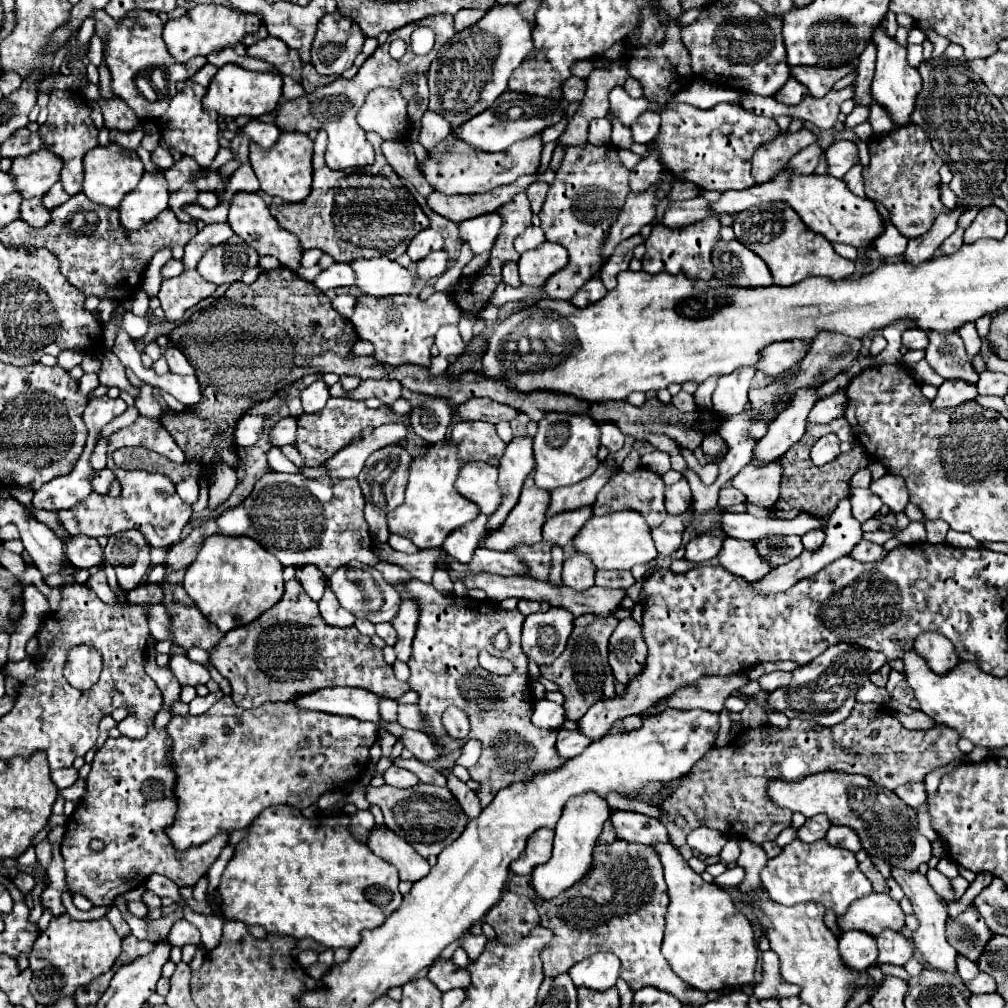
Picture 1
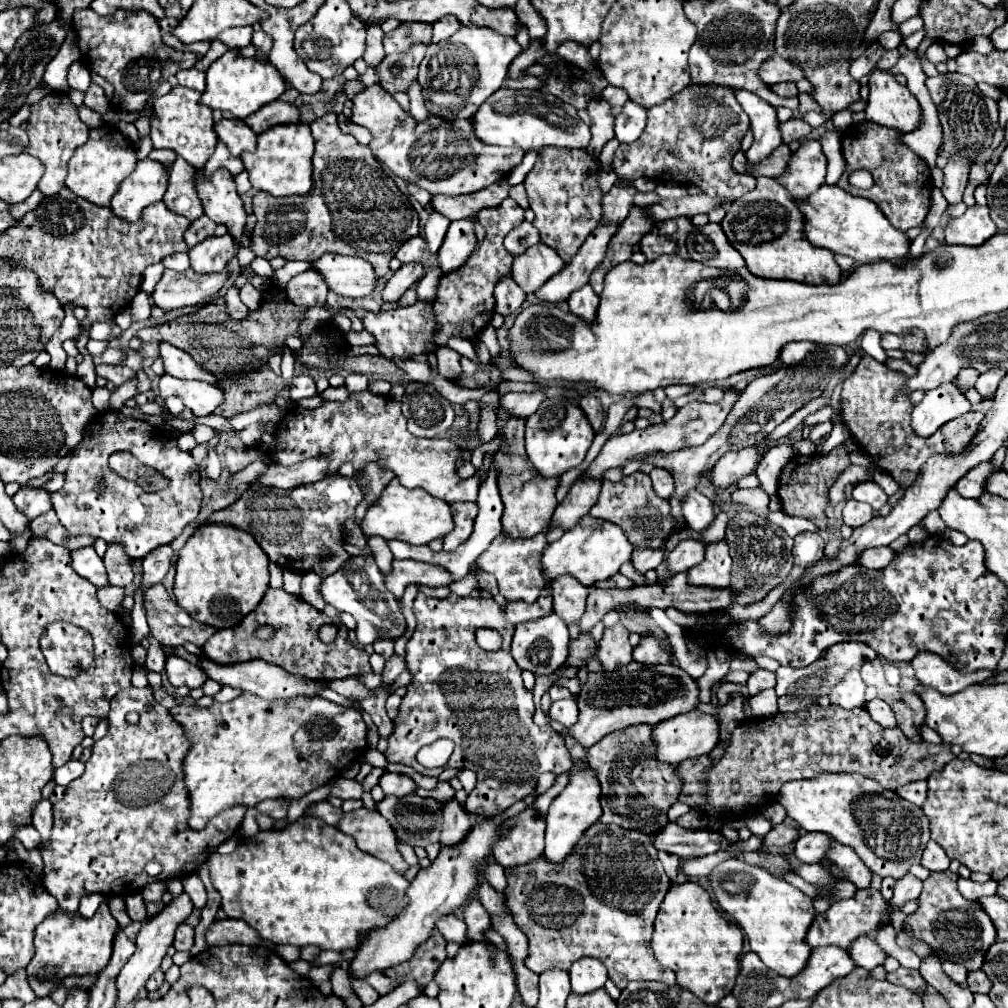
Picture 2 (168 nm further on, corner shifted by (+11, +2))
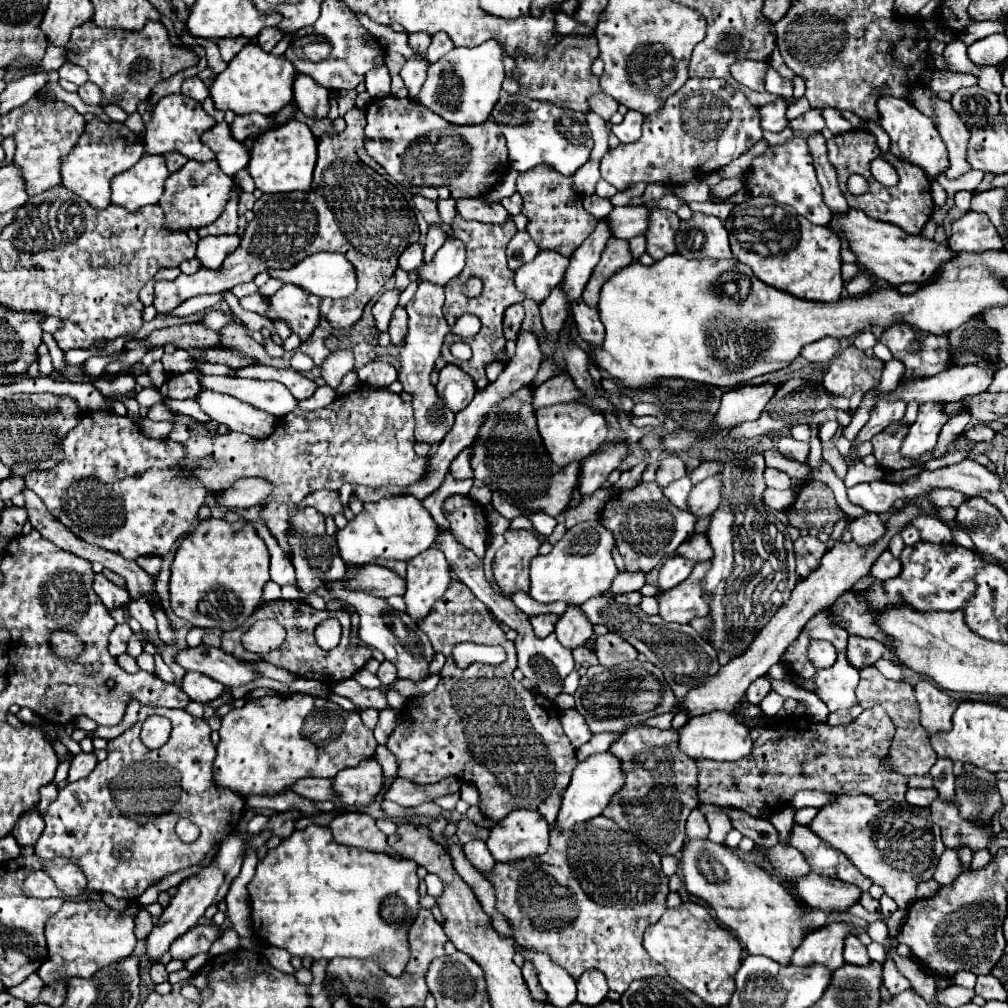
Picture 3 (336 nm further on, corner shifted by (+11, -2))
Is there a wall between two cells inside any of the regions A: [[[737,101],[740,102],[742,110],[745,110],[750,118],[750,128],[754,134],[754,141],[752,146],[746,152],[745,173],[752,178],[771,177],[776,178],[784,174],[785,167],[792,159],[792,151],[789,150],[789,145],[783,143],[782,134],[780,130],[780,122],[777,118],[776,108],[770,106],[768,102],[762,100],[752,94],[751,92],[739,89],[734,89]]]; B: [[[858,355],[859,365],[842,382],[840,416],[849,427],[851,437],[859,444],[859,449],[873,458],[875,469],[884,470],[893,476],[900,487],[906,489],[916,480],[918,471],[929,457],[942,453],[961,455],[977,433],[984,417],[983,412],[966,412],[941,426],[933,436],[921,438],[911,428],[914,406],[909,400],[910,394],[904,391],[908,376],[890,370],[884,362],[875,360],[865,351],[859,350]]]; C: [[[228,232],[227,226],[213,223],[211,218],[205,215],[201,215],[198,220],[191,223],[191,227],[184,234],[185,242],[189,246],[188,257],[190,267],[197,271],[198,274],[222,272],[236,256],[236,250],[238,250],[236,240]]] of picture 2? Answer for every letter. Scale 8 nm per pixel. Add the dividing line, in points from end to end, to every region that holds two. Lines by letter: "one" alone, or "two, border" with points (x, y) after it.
A: two, border (782, 143), (762, 160), (752, 162), (747, 159)
B: one
C: two, border (227, 234), (209, 235), (189, 249)

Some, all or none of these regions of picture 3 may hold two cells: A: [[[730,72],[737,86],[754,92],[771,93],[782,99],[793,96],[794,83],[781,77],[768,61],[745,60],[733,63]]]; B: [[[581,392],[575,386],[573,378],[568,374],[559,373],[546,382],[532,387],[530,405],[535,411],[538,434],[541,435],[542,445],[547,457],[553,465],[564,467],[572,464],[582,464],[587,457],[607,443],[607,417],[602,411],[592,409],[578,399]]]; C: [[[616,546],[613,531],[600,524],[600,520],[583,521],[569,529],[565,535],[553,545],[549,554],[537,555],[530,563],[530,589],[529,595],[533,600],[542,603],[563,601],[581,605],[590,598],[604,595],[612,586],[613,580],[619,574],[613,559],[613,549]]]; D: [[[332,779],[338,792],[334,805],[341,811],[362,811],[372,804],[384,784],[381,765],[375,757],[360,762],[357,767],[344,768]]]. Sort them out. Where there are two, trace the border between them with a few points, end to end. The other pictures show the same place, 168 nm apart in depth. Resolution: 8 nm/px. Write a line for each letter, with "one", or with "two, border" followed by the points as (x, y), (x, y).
A: two, border (768, 65), (764, 76), (766, 92)
B: two, border (578, 400), (552, 403), (535, 411)
C: one
D: one

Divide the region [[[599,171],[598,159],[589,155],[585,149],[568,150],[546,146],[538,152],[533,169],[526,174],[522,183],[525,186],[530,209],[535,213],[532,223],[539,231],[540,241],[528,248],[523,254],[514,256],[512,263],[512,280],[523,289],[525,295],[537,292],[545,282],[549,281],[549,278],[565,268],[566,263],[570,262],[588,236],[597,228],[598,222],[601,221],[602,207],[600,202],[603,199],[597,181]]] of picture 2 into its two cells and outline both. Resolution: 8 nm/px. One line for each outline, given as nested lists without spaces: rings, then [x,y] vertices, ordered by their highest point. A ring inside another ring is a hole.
[[[546,146],[538,152],[533,169],[526,174],[524,182],[522,182],[525,186],[530,209],[535,213],[532,223],[539,231],[540,241],[546,246],[554,248],[566,263],[570,262],[570,259],[578,252],[588,236],[597,228],[598,222],[601,221],[600,202],[603,199],[603,194],[597,181],[599,171],[598,159],[589,155],[585,149],[568,150]]]
[[[539,241],[523,254],[514,256],[512,263],[512,280],[516,282],[525,295],[533,294],[549,281],[549,278],[565,268],[566,262],[554,248]]]

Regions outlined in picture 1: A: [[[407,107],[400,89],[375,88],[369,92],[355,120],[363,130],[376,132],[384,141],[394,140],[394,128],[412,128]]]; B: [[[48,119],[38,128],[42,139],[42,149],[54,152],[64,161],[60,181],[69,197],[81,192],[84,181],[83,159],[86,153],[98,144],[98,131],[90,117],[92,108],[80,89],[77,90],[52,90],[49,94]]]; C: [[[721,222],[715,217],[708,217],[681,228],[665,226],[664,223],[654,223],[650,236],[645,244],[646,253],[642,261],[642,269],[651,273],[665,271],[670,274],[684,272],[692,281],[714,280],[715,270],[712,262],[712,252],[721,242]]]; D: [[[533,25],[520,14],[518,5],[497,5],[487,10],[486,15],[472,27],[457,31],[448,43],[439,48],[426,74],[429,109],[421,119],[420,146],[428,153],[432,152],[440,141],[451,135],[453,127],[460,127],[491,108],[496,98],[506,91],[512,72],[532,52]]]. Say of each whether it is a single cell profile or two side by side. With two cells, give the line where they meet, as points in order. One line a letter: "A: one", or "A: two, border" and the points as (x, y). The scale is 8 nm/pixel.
A: one
B: one
C: one
D: two, border (429, 110), (435, 111), (453, 126)

